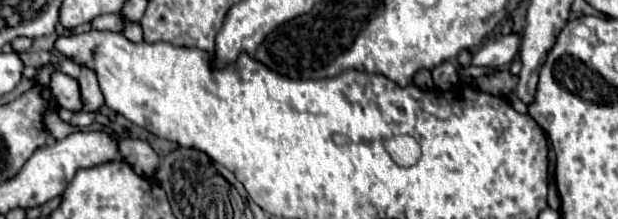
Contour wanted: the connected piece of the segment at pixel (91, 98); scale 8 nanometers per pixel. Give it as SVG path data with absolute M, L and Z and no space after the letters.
M82 65L82 73L78 77L80 83L80 91L82 91L82 103L84 103L84 111L98 111L98 107L104 103L98 79L96 79L96 71Z

